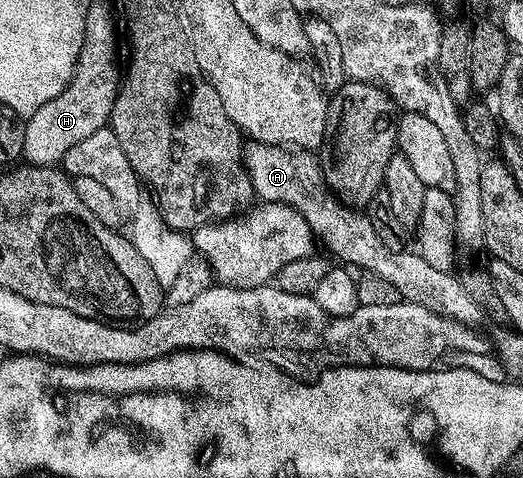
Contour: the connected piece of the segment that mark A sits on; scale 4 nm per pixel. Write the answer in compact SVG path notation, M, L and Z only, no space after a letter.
M251 140L243 143L242 151L246 176L252 181L252 194L258 196L260 202L281 202L294 207L310 224L313 235L329 250L327 253L333 259L341 258L344 261L341 263L357 271L373 274L394 284L405 302L422 304L422 308L443 318L452 318L464 326L479 327L484 314L463 281L459 277L456 279L455 273L438 272L438 268L426 264L418 252L408 254L407 249L386 248L378 232L374 232L374 224L367 213L353 208L333 193L324 178L321 159L313 151L300 148L293 152L287 146L271 146Z

